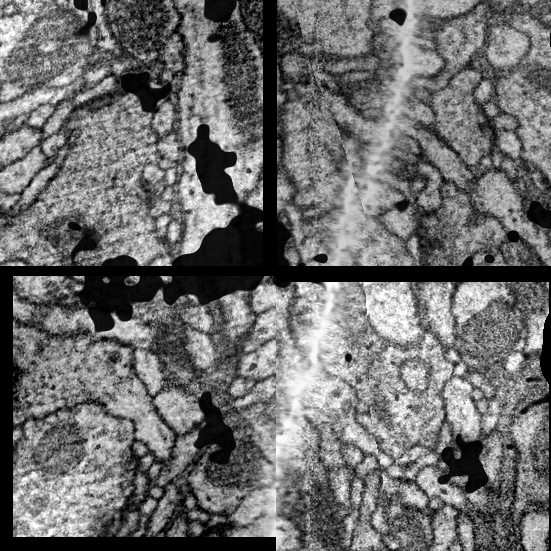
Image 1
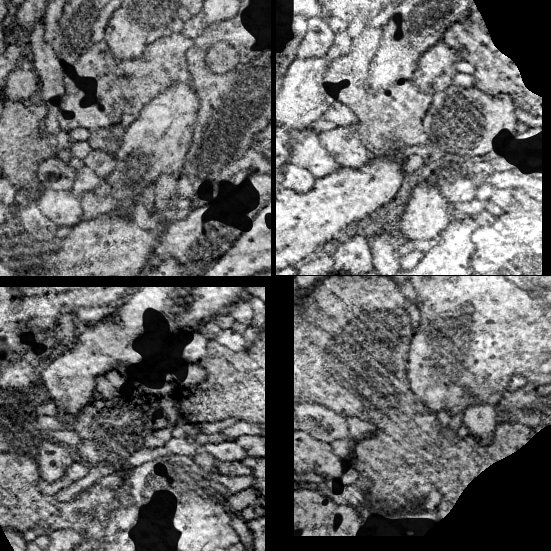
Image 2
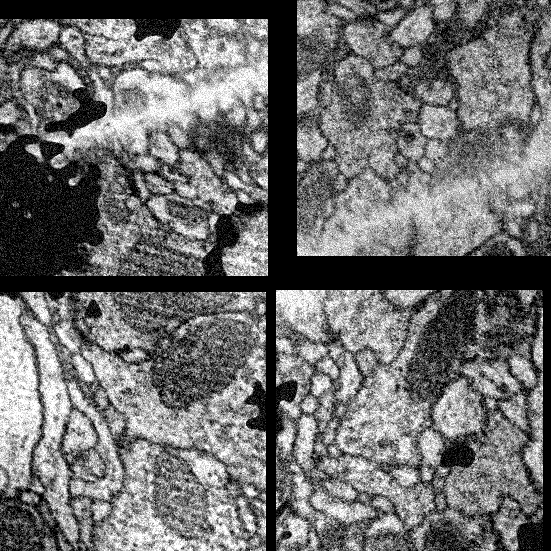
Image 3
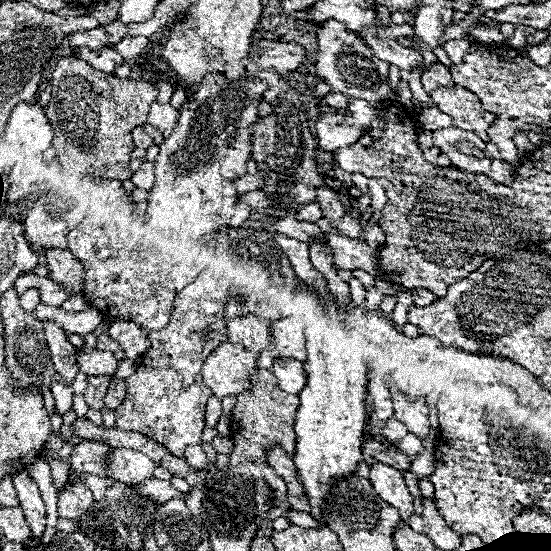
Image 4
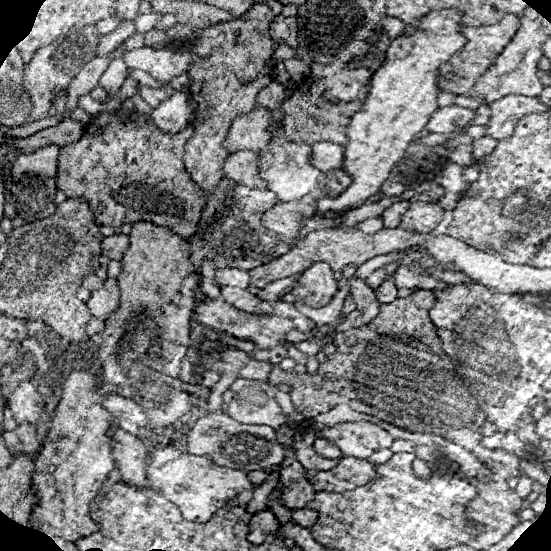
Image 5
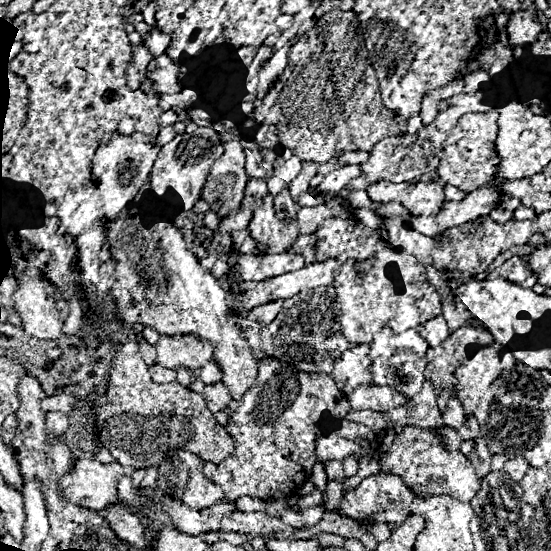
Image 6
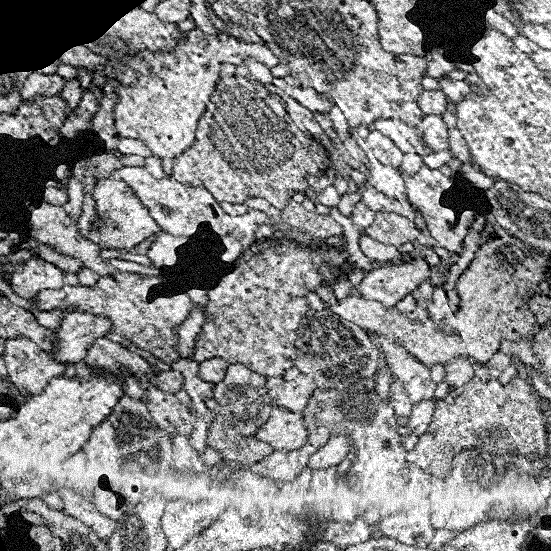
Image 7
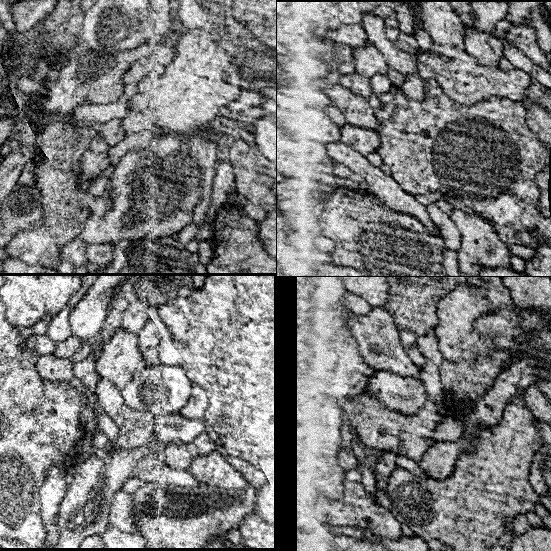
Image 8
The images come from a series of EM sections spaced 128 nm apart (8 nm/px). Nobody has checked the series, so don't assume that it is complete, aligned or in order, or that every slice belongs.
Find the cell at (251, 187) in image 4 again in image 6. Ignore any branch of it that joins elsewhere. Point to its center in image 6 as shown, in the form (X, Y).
(278, 235)

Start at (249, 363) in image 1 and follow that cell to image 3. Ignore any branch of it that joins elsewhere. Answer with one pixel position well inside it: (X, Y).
(516, 410)

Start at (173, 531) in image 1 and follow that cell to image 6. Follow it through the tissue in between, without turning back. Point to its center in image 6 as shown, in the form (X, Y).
(515, 270)

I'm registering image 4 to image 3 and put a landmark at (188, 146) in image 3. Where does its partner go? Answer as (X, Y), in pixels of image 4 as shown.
(476, 84)

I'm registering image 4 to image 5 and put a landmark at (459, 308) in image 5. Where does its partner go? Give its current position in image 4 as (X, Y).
(469, 311)

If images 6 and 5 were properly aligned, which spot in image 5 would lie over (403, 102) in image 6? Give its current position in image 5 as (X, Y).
(459, 317)

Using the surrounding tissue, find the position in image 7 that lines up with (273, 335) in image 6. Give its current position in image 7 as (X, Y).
(365, 352)

